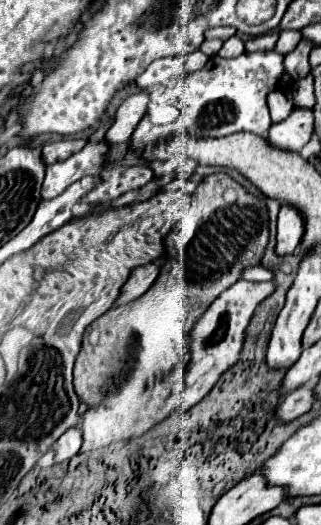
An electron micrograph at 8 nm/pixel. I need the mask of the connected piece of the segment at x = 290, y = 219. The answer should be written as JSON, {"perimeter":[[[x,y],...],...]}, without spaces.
{"perimeter":[[[282,205],[278,215],[278,255],[292,255],[304,237],[304,217],[292,205]]]}

